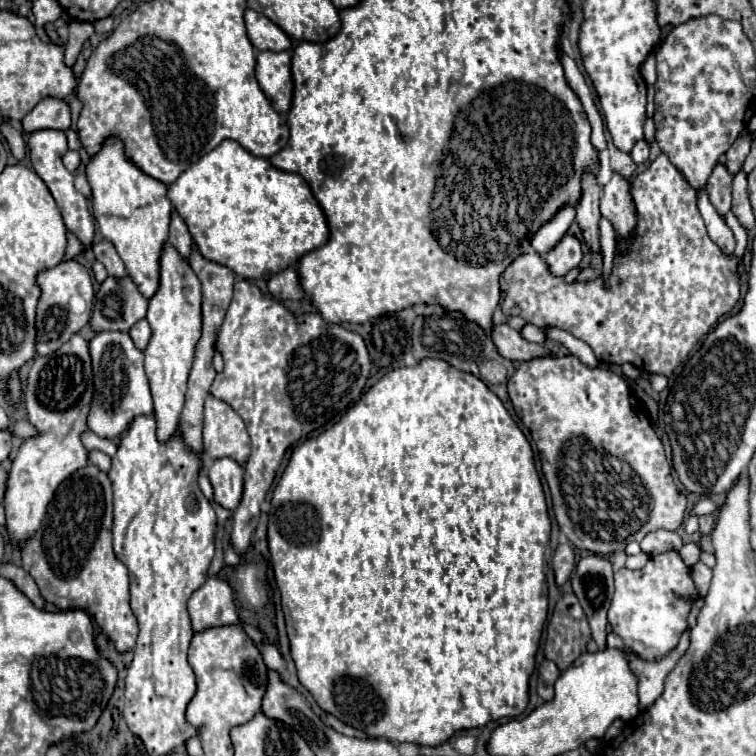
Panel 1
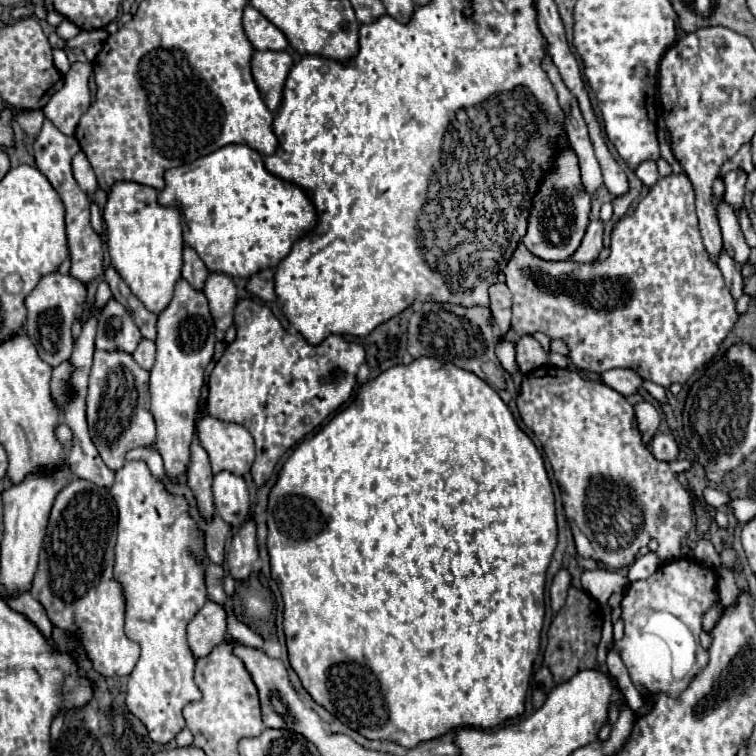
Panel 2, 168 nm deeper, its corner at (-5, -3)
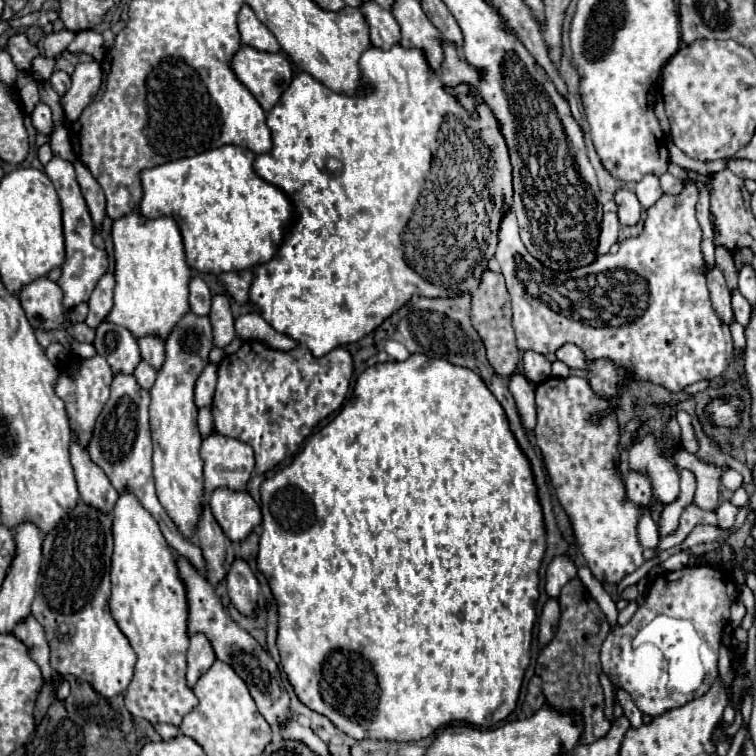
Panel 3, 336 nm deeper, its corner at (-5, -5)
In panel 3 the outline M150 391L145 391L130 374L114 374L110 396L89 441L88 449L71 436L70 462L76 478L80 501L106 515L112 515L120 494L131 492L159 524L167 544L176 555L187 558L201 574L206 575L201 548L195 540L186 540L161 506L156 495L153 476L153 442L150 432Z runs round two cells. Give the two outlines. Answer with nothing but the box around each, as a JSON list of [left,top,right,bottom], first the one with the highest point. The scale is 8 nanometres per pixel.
[[88,374,206,575],[70,434,119,515]]

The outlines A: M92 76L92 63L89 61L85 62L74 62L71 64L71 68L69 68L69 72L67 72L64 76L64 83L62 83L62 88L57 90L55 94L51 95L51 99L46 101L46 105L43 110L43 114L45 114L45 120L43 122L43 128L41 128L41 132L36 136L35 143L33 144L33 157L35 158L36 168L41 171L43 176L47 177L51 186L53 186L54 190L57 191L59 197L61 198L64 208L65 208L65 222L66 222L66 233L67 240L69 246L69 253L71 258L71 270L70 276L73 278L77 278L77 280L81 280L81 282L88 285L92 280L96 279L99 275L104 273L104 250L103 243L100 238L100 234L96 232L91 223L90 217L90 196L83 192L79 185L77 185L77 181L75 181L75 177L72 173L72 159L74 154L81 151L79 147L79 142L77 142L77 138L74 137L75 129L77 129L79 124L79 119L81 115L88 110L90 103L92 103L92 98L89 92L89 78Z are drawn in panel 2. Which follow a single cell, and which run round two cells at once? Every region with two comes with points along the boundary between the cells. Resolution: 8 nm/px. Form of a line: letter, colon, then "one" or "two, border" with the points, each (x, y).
A: two, border (45, 119), (48, 119), (67, 135), (73, 136)

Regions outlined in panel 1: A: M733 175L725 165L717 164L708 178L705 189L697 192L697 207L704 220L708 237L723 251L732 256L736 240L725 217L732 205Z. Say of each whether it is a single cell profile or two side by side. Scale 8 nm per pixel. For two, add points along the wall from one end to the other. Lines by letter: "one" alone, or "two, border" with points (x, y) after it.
A: two, border (705, 189), (709, 202), (724, 218)

